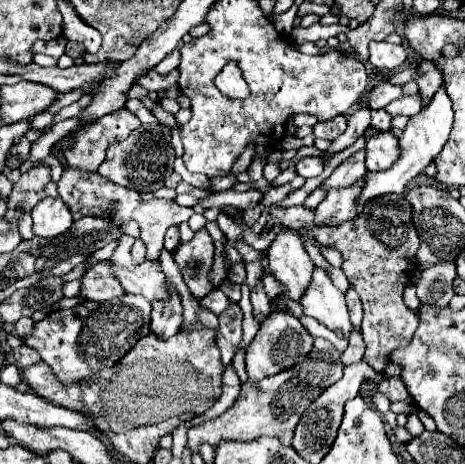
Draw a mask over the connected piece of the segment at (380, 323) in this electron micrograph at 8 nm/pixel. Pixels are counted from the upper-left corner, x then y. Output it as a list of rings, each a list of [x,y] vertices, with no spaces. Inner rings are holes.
[[[385,194],[377,196],[363,204],[363,212],[347,220],[339,226],[317,224],[315,210],[307,206],[291,206],[291,208],[275,208],[271,210],[271,218],[267,226],[281,224],[289,228],[307,228],[313,236],[325,244],[333,246],[343,256],[343,272],[363,302],[363,340],[365,340],[365,360],[377,372],[383,372],[387,366],[387,358],[395,348],[407,346],[419,326],[419,316],[405,306],[403,290],[411,282],[413,272],[417,272],[417,250],[419,236],[413,224],[413,208],[407,202],[405,194]]]

